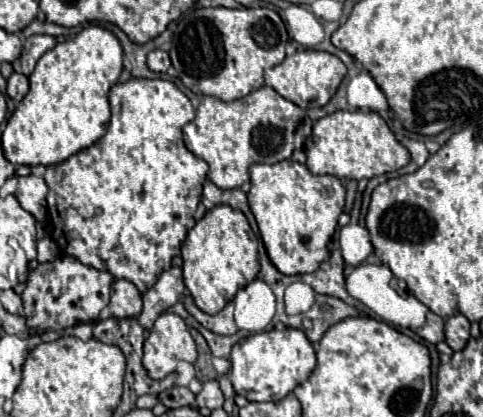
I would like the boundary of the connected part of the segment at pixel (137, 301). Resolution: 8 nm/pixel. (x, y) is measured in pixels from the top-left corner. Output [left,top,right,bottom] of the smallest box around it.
[108,280,142,320]

